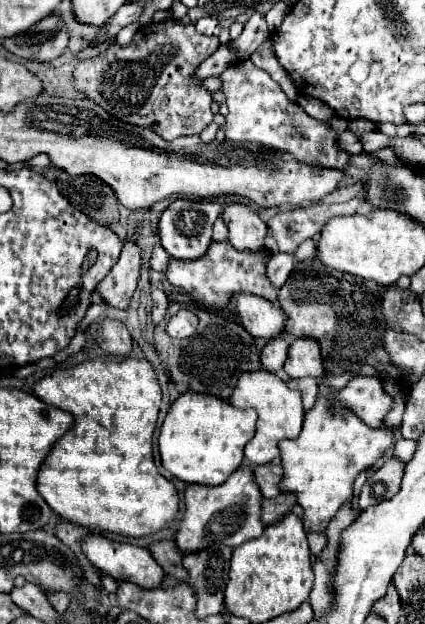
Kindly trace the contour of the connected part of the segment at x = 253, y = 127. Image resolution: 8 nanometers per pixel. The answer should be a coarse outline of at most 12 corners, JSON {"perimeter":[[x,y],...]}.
{"perimeter":[[253,61],[223,75],[225,137],[341,169],[349,155]]}

